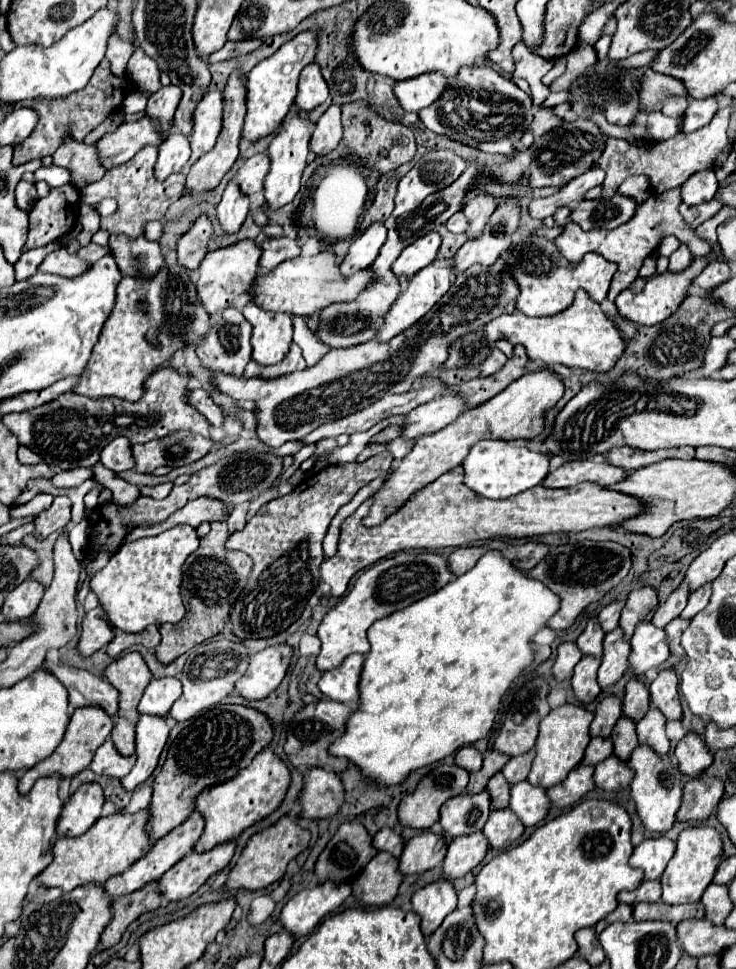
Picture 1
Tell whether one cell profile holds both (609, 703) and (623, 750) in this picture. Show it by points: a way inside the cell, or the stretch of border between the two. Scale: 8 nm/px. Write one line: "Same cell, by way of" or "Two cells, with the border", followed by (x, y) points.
Two cells, with the border (611, 736), (615, 723), (617, 723), (617, 721), (622, 717), (622, 715)

